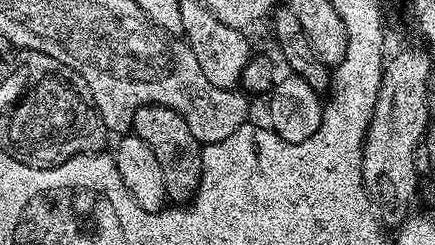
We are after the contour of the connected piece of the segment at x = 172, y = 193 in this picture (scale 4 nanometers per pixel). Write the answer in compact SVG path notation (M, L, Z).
M144 105L133 112L132 132L151 151L155 151L155 159L159 159L159 167L163 167L163 183L165 196L173 203L188 203L197 194L203 171L201 158L202 143L191 135L191 127L187 127L187 119L179 115L179 111L171 111L171 107L162 105Z

